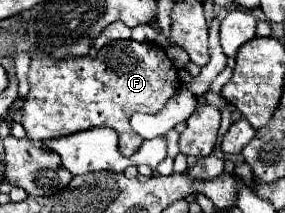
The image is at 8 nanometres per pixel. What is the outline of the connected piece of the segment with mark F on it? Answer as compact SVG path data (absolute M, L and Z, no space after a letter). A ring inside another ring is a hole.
M113 41L99 49L97 57L91 59L67 55L63 59L55 59L47 53L33 53L31 67L29 67L29 95L23 105L23 127L27 131L27 139L31 141L45 141L53 137L71 135L77 131L93 129L93 127L111 127L119 135L119 151L123 157L131 157L143 143L143 139L131 129L129 119L135 111L141 113L157 113L163 109L169 97L177 93L179 87L179 73L171 59L165 55L163 47L155 43L139 43L139 41Z

